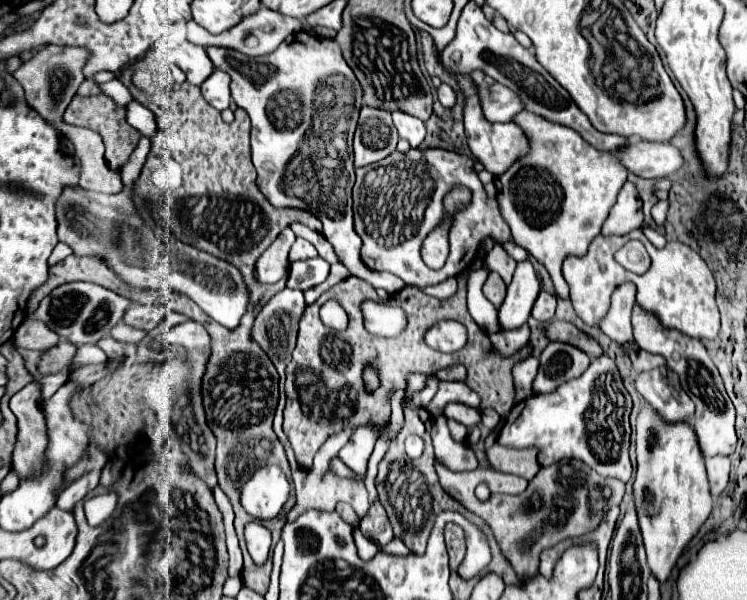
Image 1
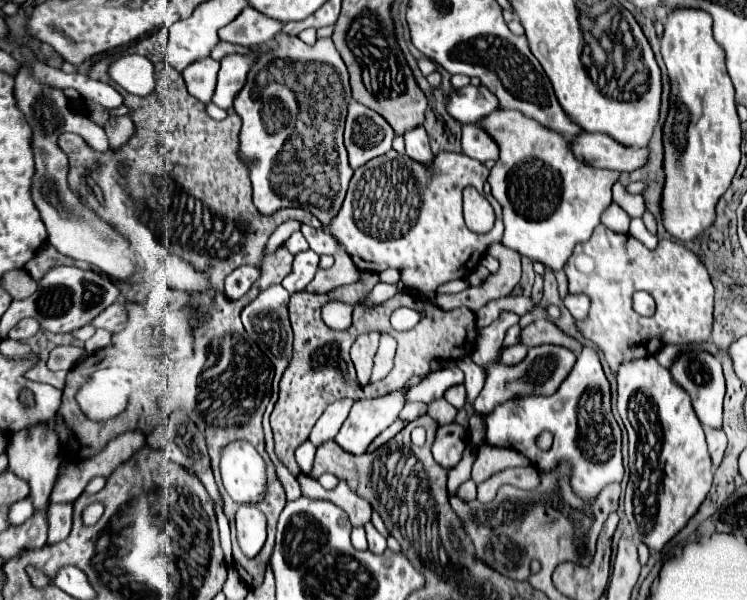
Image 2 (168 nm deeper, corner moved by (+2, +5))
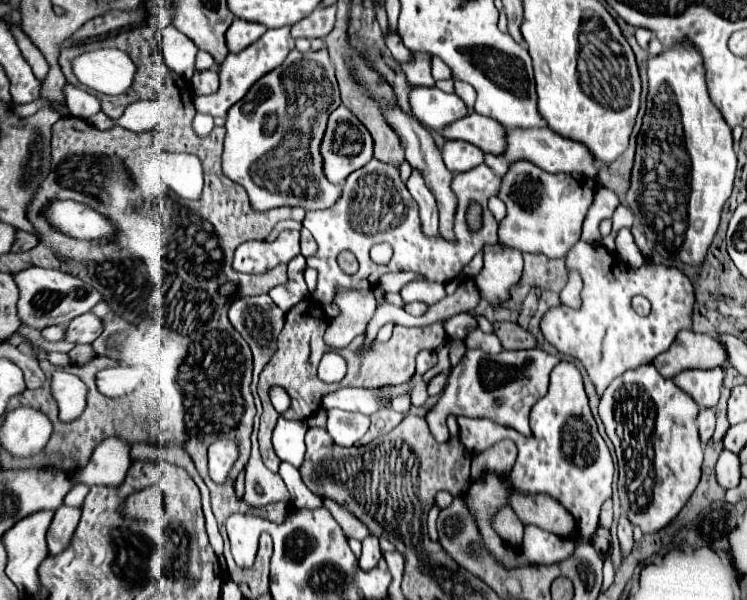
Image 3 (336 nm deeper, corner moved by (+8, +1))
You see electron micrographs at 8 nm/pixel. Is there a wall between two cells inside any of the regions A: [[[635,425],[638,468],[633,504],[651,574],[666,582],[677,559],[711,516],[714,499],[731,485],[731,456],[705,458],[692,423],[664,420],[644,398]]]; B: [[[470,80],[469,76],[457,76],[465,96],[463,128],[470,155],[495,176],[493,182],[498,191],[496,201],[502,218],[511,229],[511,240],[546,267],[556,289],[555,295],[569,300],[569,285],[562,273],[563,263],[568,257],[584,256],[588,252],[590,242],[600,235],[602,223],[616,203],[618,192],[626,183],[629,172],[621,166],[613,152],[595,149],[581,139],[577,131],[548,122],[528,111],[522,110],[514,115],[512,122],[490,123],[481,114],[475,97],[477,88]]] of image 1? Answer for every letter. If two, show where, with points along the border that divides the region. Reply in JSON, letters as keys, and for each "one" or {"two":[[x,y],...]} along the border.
{"A":{"two":[[705,458],[704,463],[708,486],[710,494],[714,498]]},"B":{"two":[[510,122],[524,134],[527,150],[507,169],[495,176]]}}

